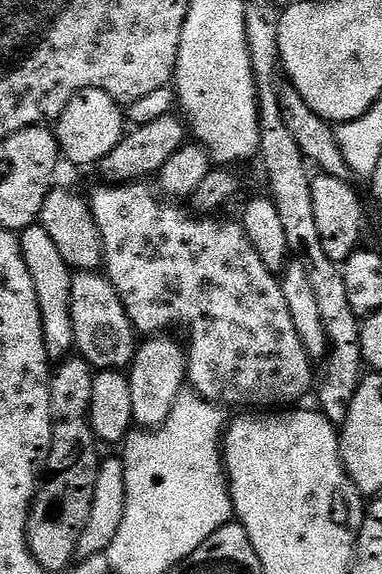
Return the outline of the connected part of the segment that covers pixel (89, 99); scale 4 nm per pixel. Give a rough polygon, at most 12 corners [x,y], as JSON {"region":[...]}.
{"region":[[84,89],[56,121],[58,150],[78,167],[101,164],[122,139],[124,111]]}

